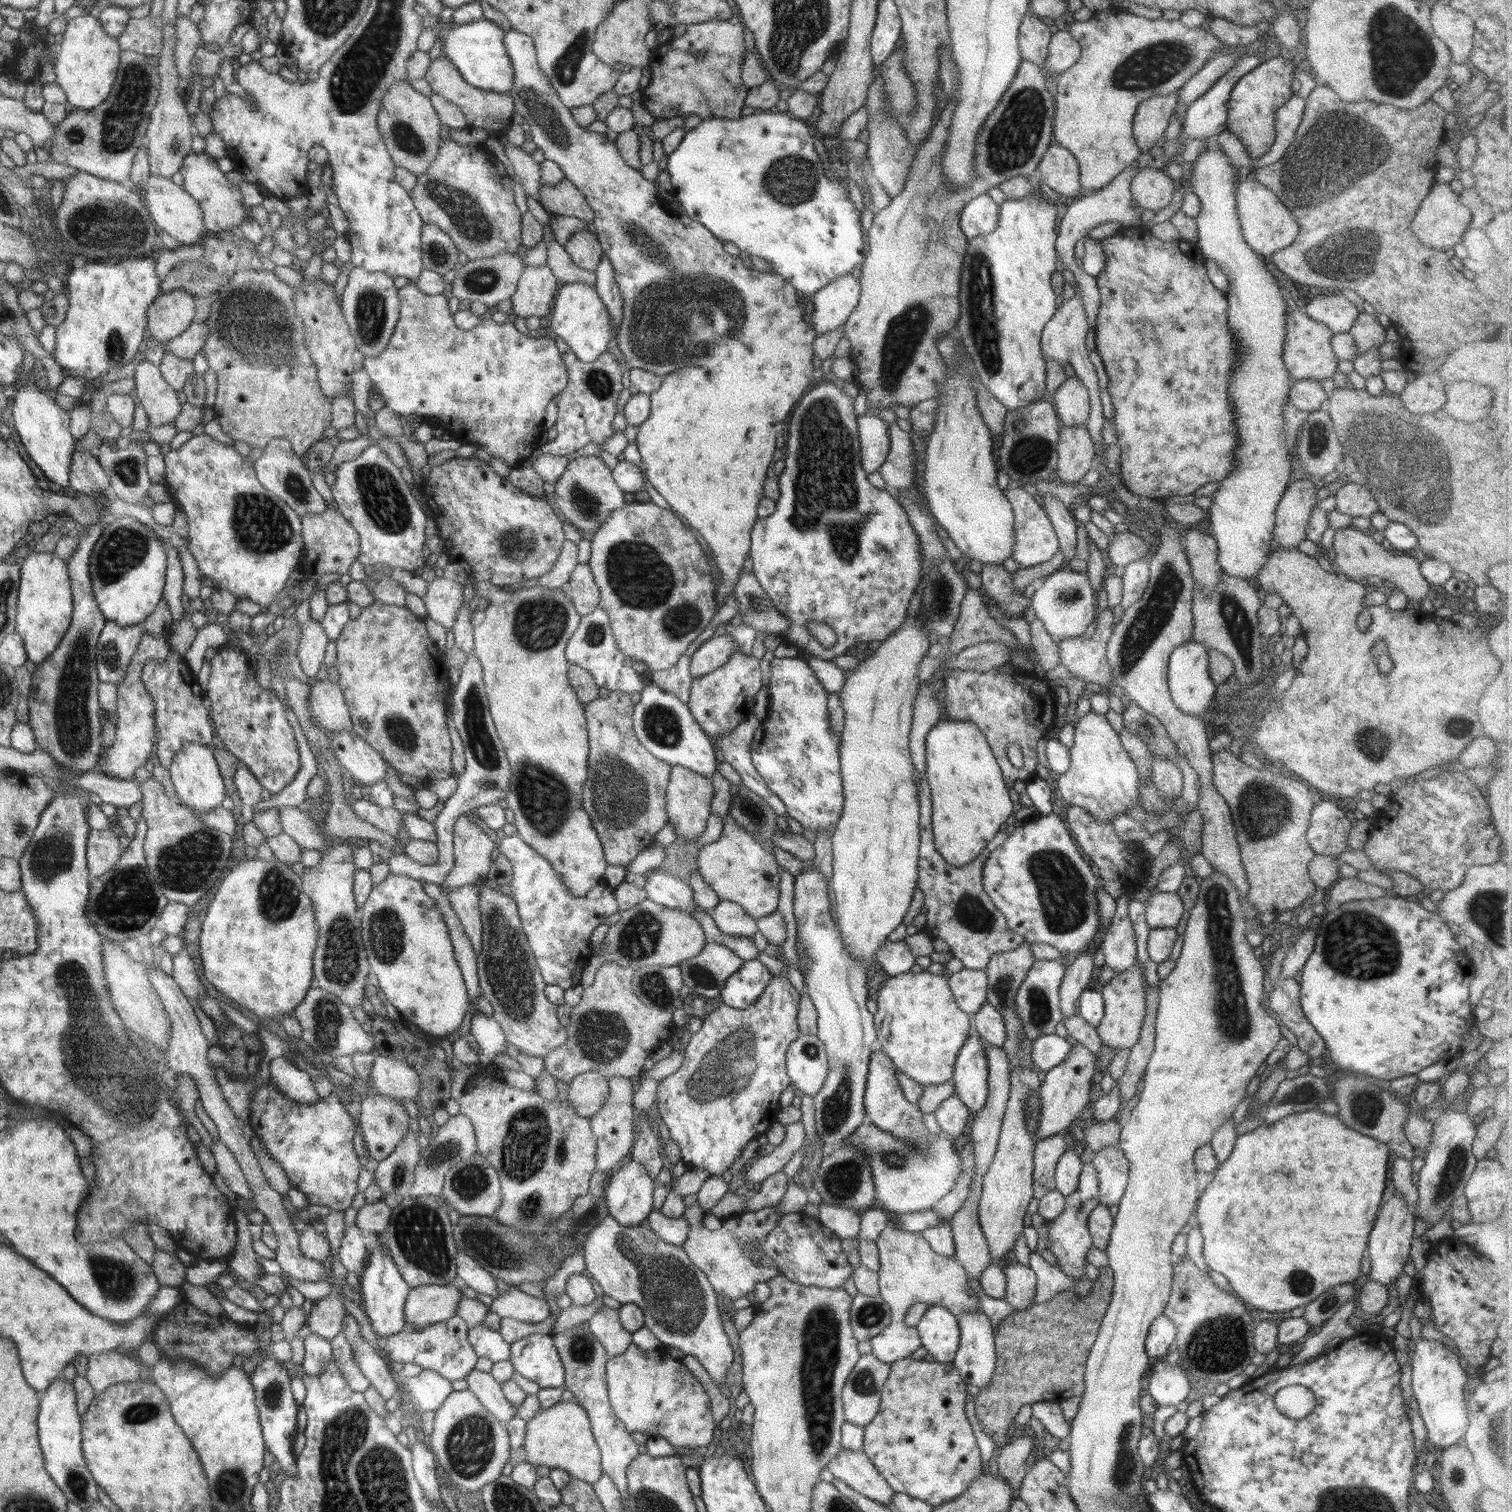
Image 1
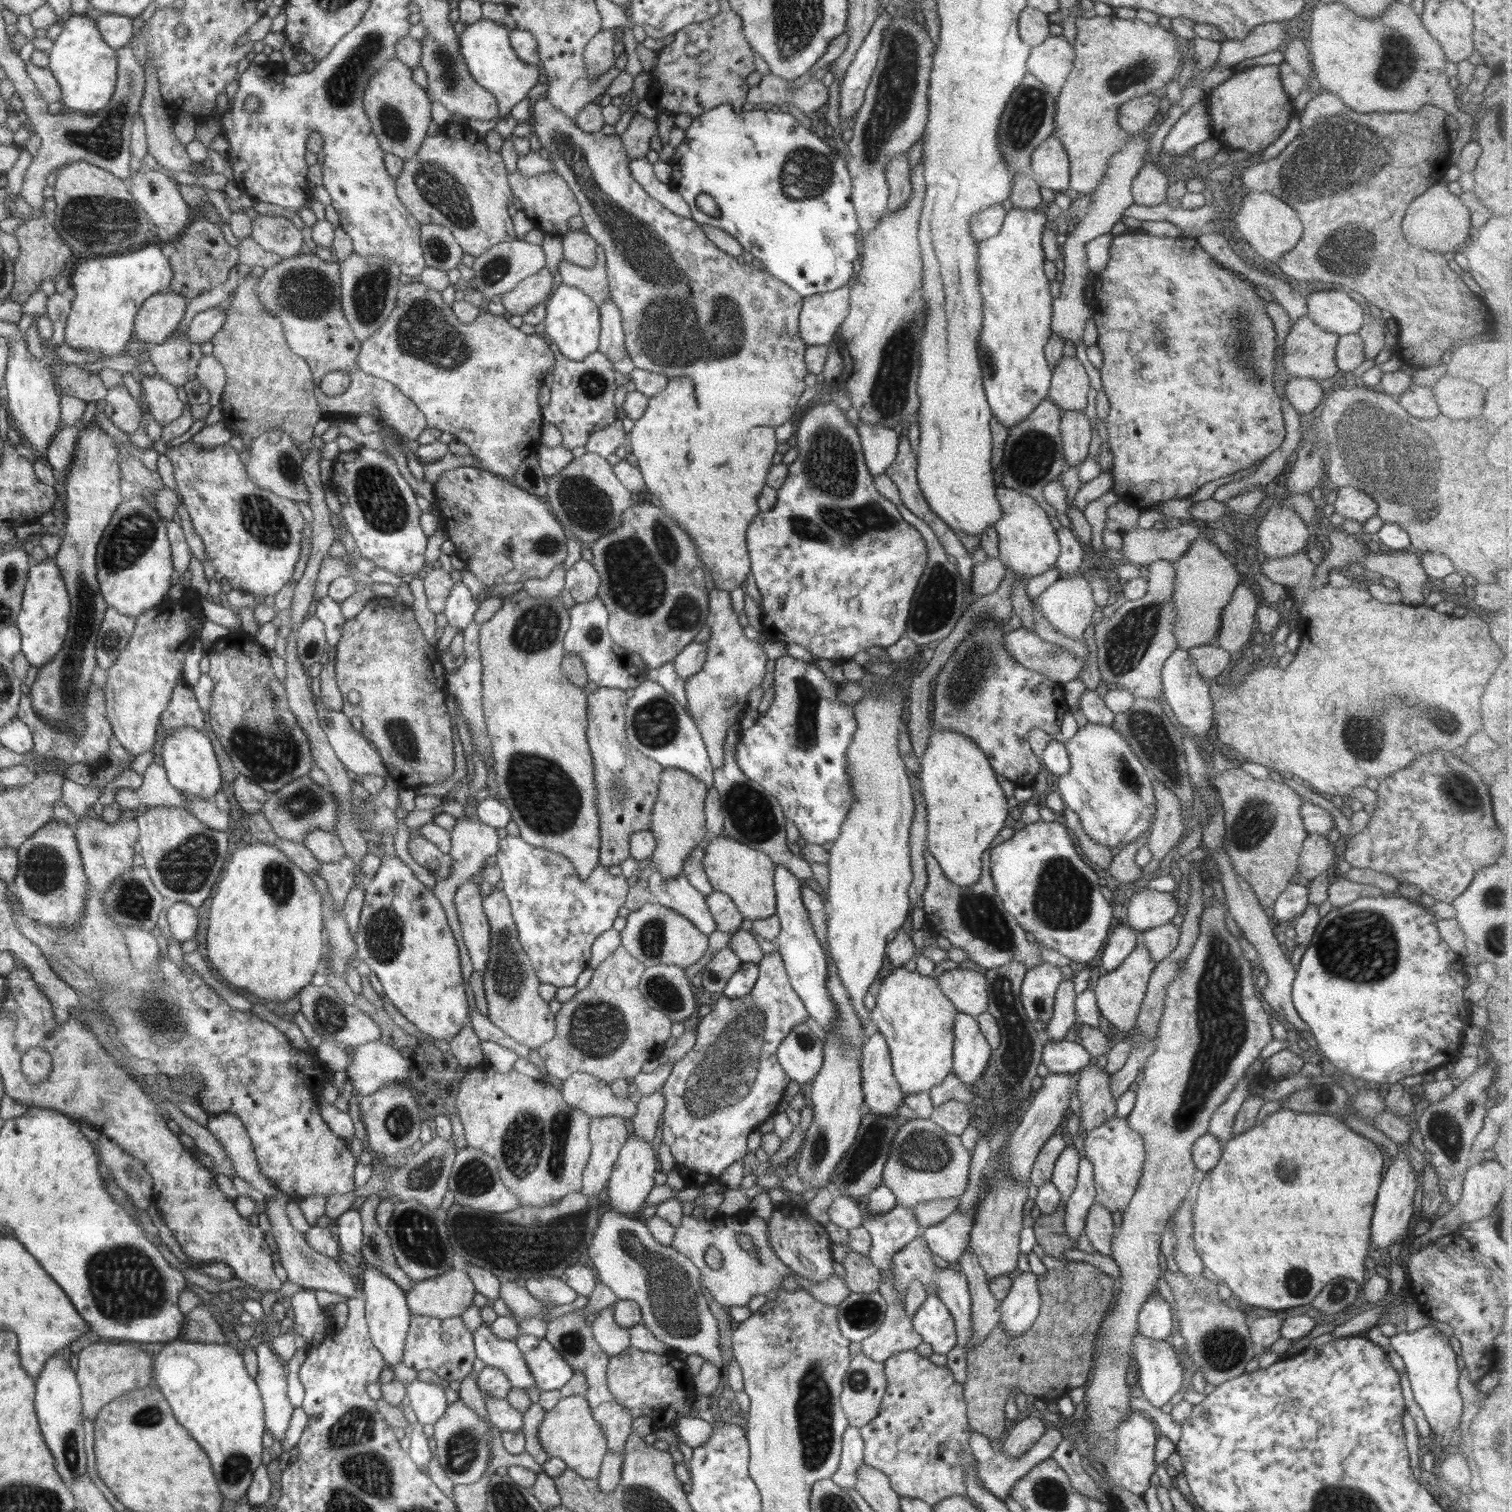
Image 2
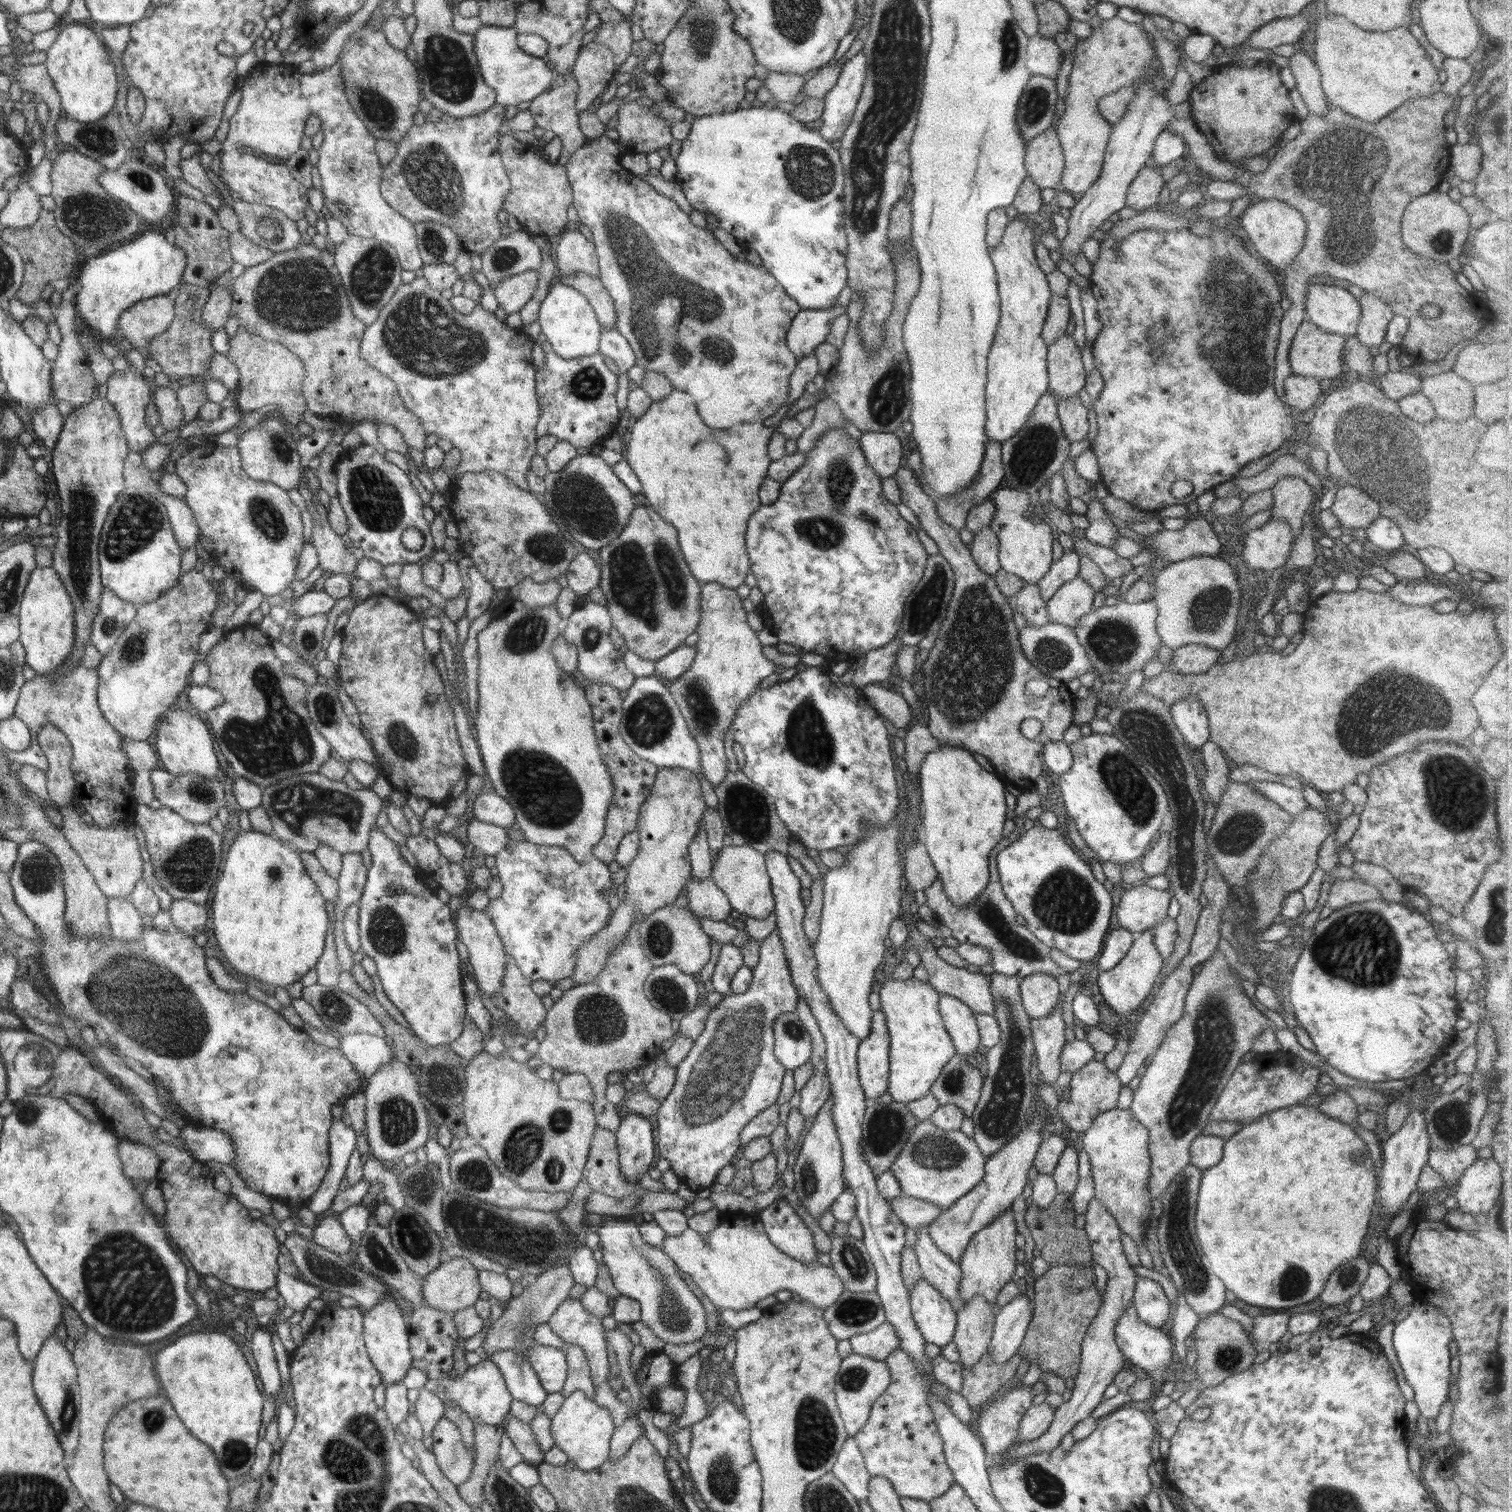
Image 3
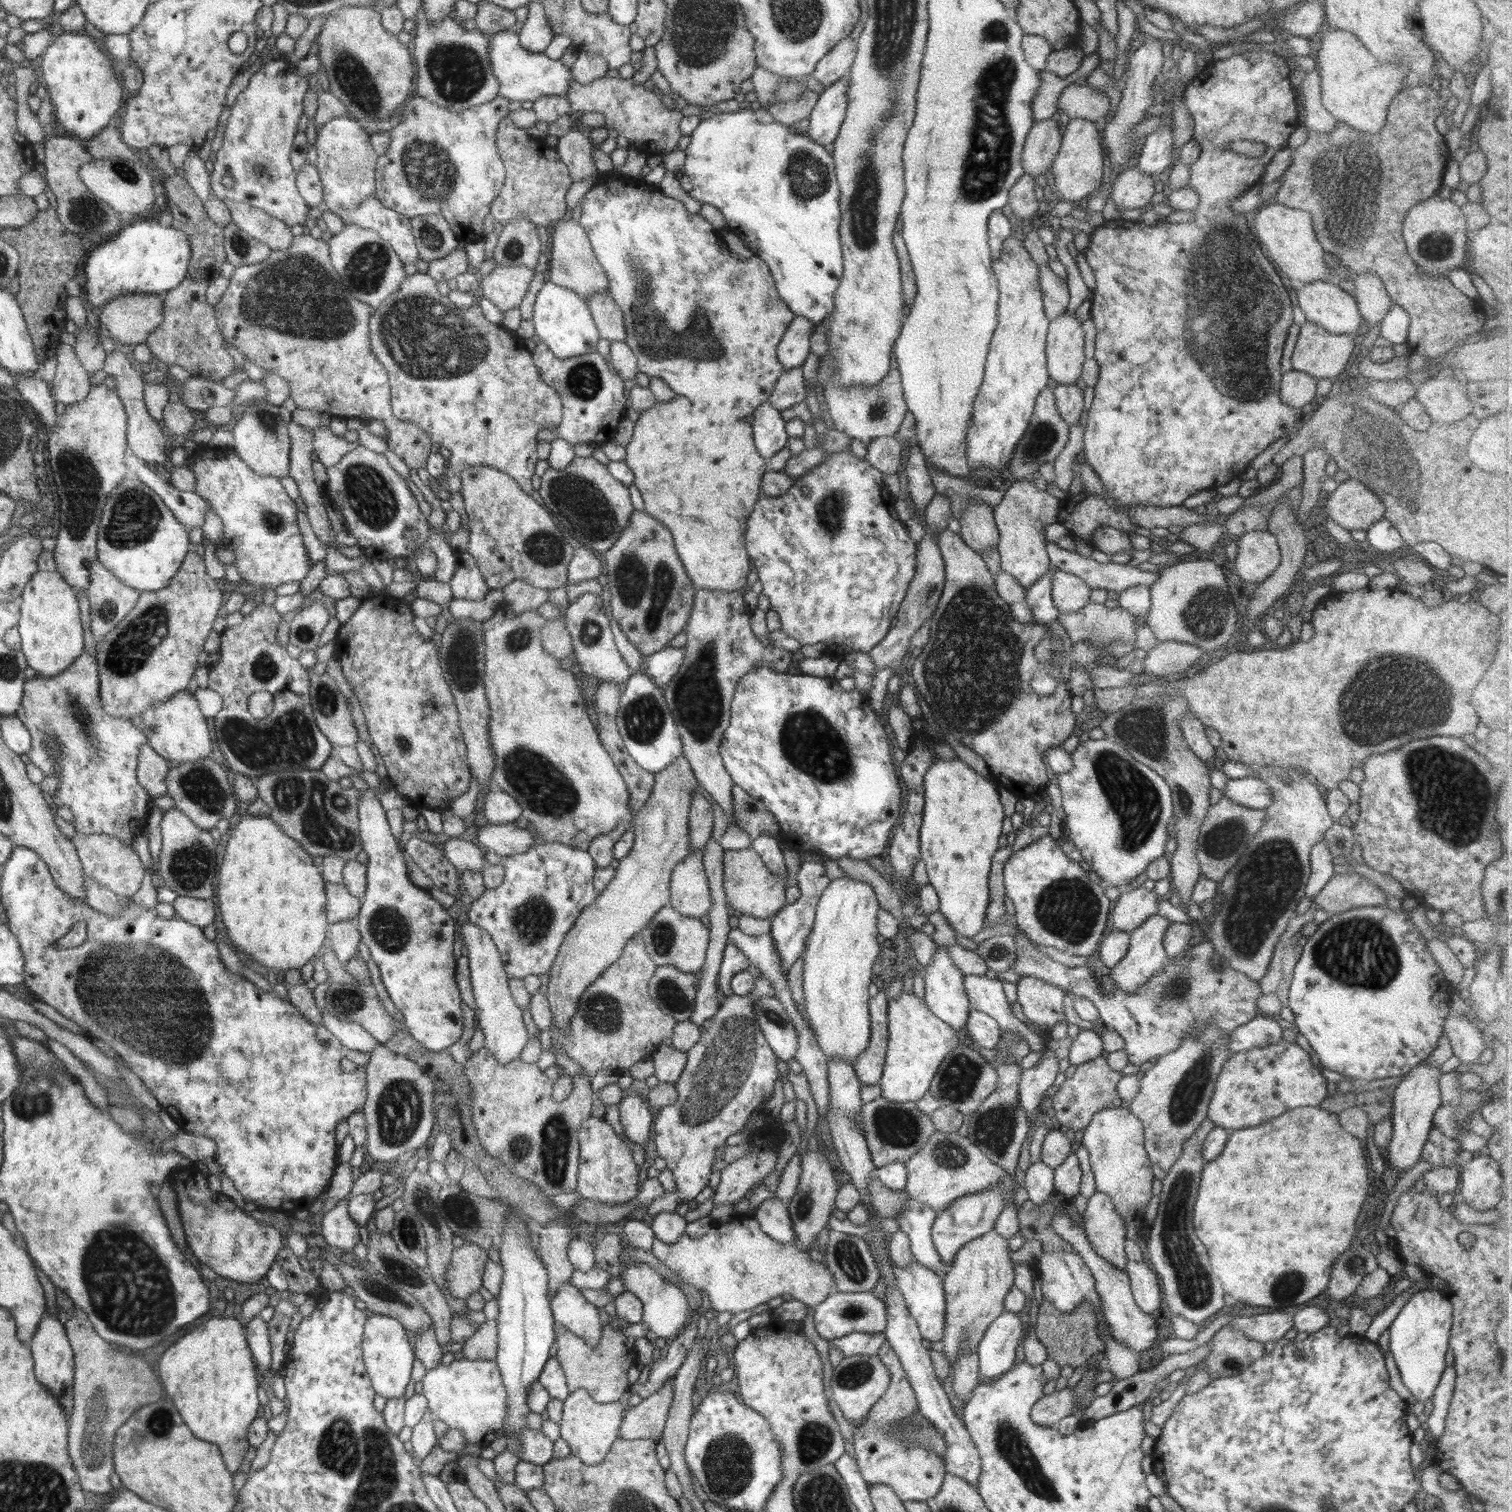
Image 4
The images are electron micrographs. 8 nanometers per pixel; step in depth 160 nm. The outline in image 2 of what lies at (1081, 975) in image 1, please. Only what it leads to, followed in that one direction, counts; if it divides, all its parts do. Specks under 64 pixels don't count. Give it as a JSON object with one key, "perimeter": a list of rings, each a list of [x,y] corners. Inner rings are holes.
{"perimeter":[[[1072,979],[1061,980],[1055,994],[1053,1015],[1048,1026],[1042,1032],[1046,1041],[1059,1041],[1064,1039],[1070,1028],[1076,1026],[1077,1014],[1075,1011],[1074,982]]]}

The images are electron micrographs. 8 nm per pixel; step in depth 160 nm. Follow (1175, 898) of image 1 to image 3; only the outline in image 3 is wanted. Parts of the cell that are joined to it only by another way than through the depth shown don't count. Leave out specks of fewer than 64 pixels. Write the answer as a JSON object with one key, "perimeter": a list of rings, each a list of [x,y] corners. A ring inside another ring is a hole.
{"perimeter":[[[1146,884],[1130,885],[1118,904],[1117,916],[1122,928],[1133,934],[1151,930],[1168,918],[1172,895]]]}

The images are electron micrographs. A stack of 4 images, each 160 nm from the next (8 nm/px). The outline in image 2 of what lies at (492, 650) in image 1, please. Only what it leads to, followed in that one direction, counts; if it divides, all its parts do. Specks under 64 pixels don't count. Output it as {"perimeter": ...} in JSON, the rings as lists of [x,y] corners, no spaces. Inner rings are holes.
{"perimeter":[[[521,589],[501,599],[503,602],[502,608],[488,622],[481,624],[478,640],[482,665],[482,708],[487,731],[489,732],[490,746],[492,746],[493,768],[496,774],[494,776],[495,789],[498,791],[498,798],[510,809],[512,820],[516,822],[520,829],[520,836],[536,848],[545,848],[563,854],[574,865],[579,879],[584,882],[599,865],[600,821],[597,808],[595,808],[594,765],[587,739],[587,693],[572,685],[561,668],[565,654],[563,648],[564,636],[570,627],[569,610],[564,605],[562,598],[533,597],[528,594],[526,589]]]}

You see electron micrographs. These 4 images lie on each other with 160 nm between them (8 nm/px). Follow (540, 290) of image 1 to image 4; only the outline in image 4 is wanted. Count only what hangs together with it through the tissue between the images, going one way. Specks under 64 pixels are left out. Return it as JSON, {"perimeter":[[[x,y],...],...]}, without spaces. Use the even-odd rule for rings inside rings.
{"perimeter":[[[495,266],[488,276],[479,276],[479,298],[490,300],[505,313],[519,306],[534,276],[526,266]]]}

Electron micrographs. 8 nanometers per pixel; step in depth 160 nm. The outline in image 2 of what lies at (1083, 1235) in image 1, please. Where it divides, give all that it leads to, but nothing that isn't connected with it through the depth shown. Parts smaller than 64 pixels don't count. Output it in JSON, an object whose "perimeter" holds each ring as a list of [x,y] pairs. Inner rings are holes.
{"perimeter":[[[1081,1156],[1074,1192],[1065,1198],[1065,1230],[1068,1238],[1078,1242],[1084,1233],[1085,1218],[1090,1207],[1096,1203],[1095,1180],[1090,1160]]]}

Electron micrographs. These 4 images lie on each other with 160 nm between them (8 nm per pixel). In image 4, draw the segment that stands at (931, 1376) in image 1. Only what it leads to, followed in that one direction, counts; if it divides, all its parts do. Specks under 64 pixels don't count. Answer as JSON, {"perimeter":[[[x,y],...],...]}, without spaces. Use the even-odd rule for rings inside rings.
{"perimeter":[[[888,1341],[877,1354],[890,1374],[889,1387],[867,1414],[867,1419],[854,1431],[849,1449],[858,1463],[861,1475],[868,1484],[885,1484],[898,1495],[902,1502],[915,1500],[924,1502],[936,1496],[945,1477],[945,1464],[938,1453],[929,1451],[918,1441],[907,1445],[891,1432],[891,1426],[908,1418],[918,1408],[918,1401],[907,1380],[900,1359]]]}

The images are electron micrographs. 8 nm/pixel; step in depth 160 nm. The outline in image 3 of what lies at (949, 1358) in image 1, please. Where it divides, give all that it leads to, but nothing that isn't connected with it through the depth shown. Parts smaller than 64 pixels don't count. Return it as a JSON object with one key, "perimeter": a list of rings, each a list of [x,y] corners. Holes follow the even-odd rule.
{"perimeter":[[[920,1279],[910,1290],[911,1311],[924,1340],[942,1348],[952,1342],[957,1311],[942,1293]]]}

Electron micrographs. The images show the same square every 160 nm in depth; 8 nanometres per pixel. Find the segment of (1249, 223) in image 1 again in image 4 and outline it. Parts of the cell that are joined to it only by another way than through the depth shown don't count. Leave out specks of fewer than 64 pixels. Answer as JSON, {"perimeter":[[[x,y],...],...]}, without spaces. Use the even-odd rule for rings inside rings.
{"perimeter":[[[1269,202],[1255,211],[1250,216],[1250,224],[1252,228],[1256,228],[1254,235],[1260,242],[1260,245],[1264,249],[1264,252],[1270,256],[1272,264],[1276,264],[1288,278],[1292,278],[1294,282],[1300,280],[1300,284],[1312,283],[1313,281],[1331,281],[1328,280],[1330,272],[1324,262],[1324,252],[1320,242],[1318,242],[1317,236],[1313,229],[1312,217],[1308,212],[1289,208],[1279,203]]]}

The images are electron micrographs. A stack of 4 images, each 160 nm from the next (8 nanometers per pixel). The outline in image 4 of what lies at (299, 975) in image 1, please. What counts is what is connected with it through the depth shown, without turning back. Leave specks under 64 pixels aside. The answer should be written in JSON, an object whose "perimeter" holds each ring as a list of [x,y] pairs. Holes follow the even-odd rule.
{"perimeter":[[[269,815],[242,817],[230,831],[222,865],[218,866],[218,910],[226,925],[234,950],[242,950],[252,960],[267,969],[278,972],[299,970],[320,954],[328,936],[326,880],[318,867],[298,842],[283,833]]]}

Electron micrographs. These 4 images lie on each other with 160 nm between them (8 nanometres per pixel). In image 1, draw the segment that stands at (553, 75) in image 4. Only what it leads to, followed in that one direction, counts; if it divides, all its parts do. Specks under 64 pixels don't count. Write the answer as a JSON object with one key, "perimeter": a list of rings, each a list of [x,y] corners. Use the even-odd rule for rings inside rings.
{"perimeter":[[[484,18],[470,24],[444,23],[438,34],[436,50],[443,51],[468,84],[508,95],[514,84],[514,69],[504,46],[505,34],[504,29]]]}

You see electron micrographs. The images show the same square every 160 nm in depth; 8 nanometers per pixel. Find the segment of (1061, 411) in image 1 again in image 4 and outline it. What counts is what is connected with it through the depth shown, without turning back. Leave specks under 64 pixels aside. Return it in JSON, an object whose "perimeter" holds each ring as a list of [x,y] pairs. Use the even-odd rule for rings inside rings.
{"perimeter":[[[1067,310],[1050,320],[1045,353],[1047,371],[1058,384],[1075,384],[1084,361],[1084,331],[1075,314]]]}

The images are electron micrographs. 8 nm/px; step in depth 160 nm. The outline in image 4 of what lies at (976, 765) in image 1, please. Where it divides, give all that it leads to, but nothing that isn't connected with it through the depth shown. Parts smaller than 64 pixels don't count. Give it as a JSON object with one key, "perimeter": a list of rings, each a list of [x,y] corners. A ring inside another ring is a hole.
{"perimeter":[[[960,759],[936,760],[930,764],[923,778],[925,803],[919,832],[921,859],[925,862],[929,884],[939,898],[939,911],[947,918],[956,934],[972,938],[984,928],[990,902],[989,872],[991,858],[996,854],[1002,836],[1004,811],[1000,803],[999,786],[986,779]]]}

